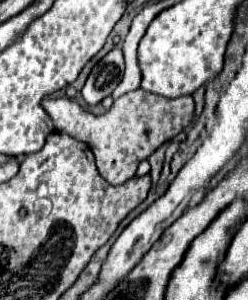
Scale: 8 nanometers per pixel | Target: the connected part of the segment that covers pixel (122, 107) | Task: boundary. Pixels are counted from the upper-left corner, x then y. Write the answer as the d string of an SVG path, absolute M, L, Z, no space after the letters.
M143 89L129 91L123 97L115 99L113 107L101 115L93 115L81 109L75 101L67 97L43 99L43 109L51 115L57 131L63 131L79 141L85 141L91 147L99 175L111 185L119 185L131 179L137 171L139 161L147 159L159 145L181 133L195 117L193 97L187 95L167 99L155 93L147 93Z

